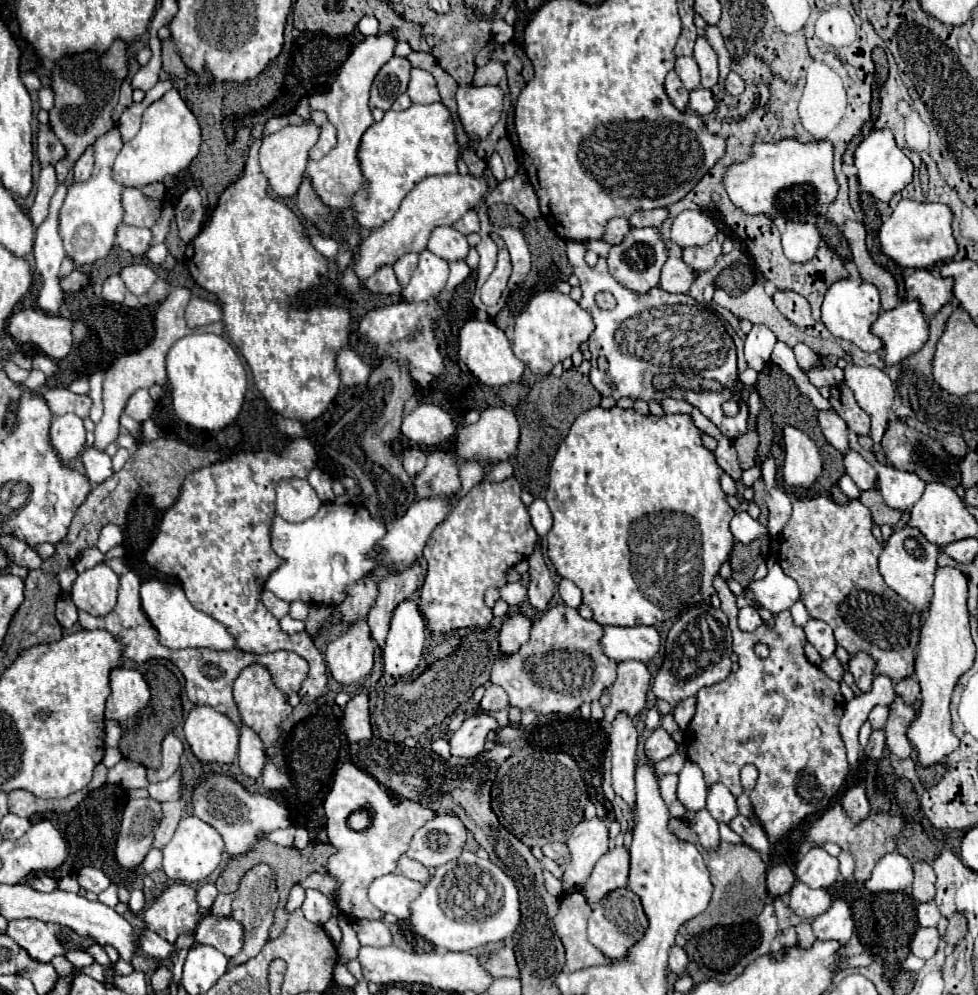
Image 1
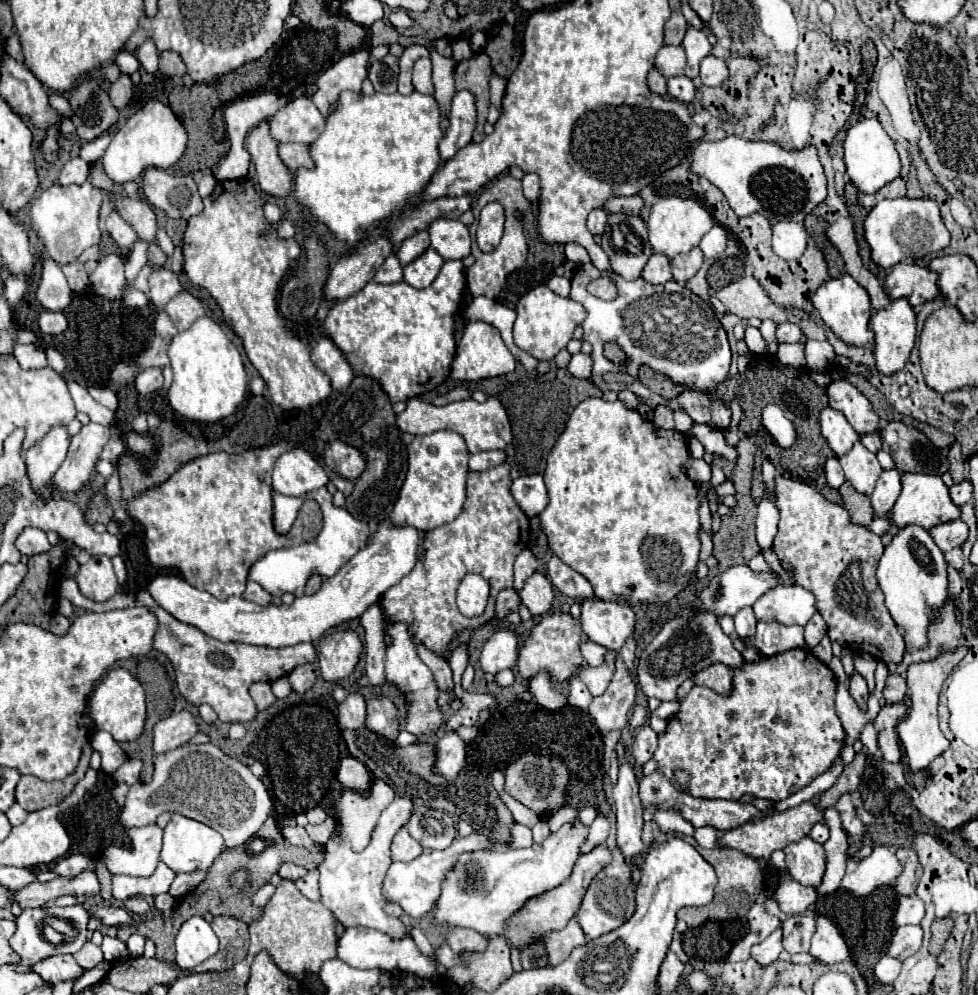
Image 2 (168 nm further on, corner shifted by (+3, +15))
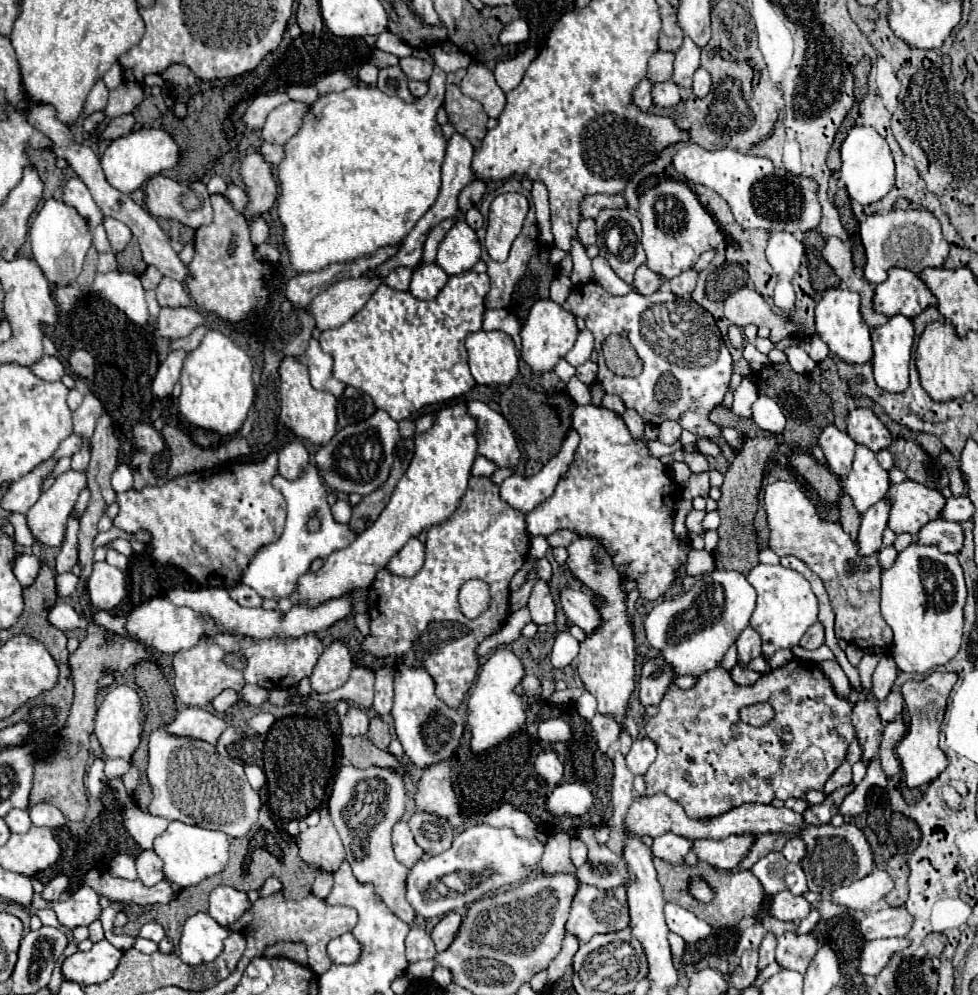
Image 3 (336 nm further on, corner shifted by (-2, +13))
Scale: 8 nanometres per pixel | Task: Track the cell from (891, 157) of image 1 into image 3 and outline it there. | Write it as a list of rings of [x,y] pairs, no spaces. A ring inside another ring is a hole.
[[[854,126],[840,148],[842,154],[842,168],[840,176],[846,182],[846,190],[850,198],[854,198],[860,204],[872,204],[884,198],[896,184],[896,166],[892,150],[874,128],[870,126]]]

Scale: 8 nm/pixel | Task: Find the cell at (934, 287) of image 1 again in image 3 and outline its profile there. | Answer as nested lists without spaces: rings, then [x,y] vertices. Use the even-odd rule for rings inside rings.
[[[890,268],[888,278],[874,290],[874,310],[886,316],[918,316],[924,308],[934,306],[936,298],[918,274],[904,268]]]

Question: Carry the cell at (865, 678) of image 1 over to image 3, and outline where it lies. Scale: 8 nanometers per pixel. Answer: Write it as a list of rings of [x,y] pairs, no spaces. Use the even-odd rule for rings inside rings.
[[[858,702],[854,704],[854,714],[852,714],[852,724],[856,728],[856,736],[862,742],[864,748],[864,760],[872,760],[878,756],[878,746],[880,746],[880,736],[882,736],[882,722],[878,720],[878,712],[874,704],[864,704]]]

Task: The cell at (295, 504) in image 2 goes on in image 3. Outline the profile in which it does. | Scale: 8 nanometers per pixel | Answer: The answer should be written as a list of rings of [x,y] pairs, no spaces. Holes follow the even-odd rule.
[[[308,466],[304,476],[294,480],[294,482],[288,482],[286,478],[282,478],[278,474],[278,476],[274,476],[272,484],[278,492],[282,492],[286,506],[288,506],[284,534],[276,542],[258,550],[256,558],[248,564],[248,568],[242,574],[242,584],[254,588],[262,598],[280,600],[280,598],[288,598],[288,596],[294,594],[294,590],[298,588],[298,578],[308,572],[310,564],[316,558],[324,560],[332,552],[346,548],[356,538],[356,532],[350,530],[348,524],[334,520],[334,516],[330,512],[330,504],[326,500],[328,498],[328,486],[322,482],[316,466]],[[316,512],[320,512],[322,528],[320,528],[320,532],[312,534],[312,532],[306,530],[306,522],[308,522],[308,516],[312,516]]]

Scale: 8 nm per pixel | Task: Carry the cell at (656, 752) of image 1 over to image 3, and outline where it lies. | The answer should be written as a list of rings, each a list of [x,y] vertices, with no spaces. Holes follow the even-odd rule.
[[[640,738],[640,740],[634,740],[634,744],[626,756],[626,764],[634,774],[646,774],[646,770],[654,762],[654,758],[656,758],[654,742],[650,742],[650,738]]]

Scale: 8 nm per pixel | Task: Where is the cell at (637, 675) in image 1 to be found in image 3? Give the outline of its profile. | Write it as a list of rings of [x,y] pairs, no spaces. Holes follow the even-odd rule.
[[[596,714],[592,718],[592,730],[594,730],[594,742],[596,742],[596,748],[606,752],[608,746],[612,742],[618,740],[620,736],[620,724],[616,722],[616,718],[610,718],[610,714]]]

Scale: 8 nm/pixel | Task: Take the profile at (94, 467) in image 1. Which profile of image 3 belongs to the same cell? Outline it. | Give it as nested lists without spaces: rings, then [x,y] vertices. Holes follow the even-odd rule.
[[[118,464],[112,474],[112,488],[116,492],[126,492],[132,488],[132,472],[126,464]]]

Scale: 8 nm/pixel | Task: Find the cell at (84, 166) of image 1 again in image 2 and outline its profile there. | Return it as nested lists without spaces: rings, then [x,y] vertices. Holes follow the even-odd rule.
[[[71,158],[59,176],[59,184],[61,186],[69,186],[69,184],[83,184],[87,180],[87,168],[89,164],[83,158]]]

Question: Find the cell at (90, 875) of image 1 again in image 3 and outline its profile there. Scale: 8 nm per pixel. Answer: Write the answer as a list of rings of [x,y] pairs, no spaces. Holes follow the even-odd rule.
[[[60,874],[60,876],[52,878],[52,880],[46,884],[46,888],[44,888],[42,896],[44,896],[46,900],[58,900],[58,898],[60,898],[60,894],[70,886],[70,882],[72,882],[72,876]]]

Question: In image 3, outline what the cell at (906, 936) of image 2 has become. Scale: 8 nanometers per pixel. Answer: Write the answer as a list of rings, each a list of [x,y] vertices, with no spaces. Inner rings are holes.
[[[906,936],[866,942],[862,948],[862,956],[860,956],[860,972],[866,976],[868,974],[876,976],[890,964],[890,958],[896,952],[902,952],[908,946],[910,946],[910,938],[906,938]]]

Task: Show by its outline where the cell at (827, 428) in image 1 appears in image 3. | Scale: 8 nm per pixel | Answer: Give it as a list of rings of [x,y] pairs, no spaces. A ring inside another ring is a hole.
[[[828,424],[822,430],[822,434],[818,438],[818,444],[824,450],[828,470],[844,480],[848,476],[850,468],[852,468],[856,442],[850,438],[848,432],[842,432],[834,424]]]

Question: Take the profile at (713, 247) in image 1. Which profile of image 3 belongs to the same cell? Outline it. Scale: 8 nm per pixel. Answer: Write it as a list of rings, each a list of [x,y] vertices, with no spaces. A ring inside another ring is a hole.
[[[690,268],[690,270],[684,270],[682,274],[678,274],[678,278],[672,278],[668,284],[674,294],[688,296],[696,286],[696,278],[698,278],[698,272],[694,268]]]

